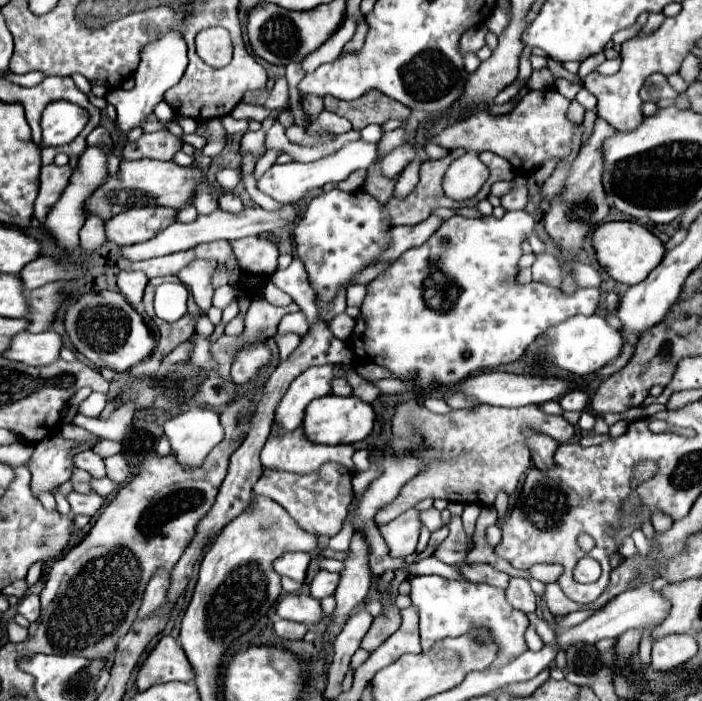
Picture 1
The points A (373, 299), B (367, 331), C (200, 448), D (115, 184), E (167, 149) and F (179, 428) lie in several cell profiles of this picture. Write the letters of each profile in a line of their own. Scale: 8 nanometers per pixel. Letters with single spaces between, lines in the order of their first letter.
A B
C F
D
E

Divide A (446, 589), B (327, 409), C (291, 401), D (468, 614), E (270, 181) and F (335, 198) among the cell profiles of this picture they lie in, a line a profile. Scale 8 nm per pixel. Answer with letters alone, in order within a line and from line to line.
A D
B
C
E
F

